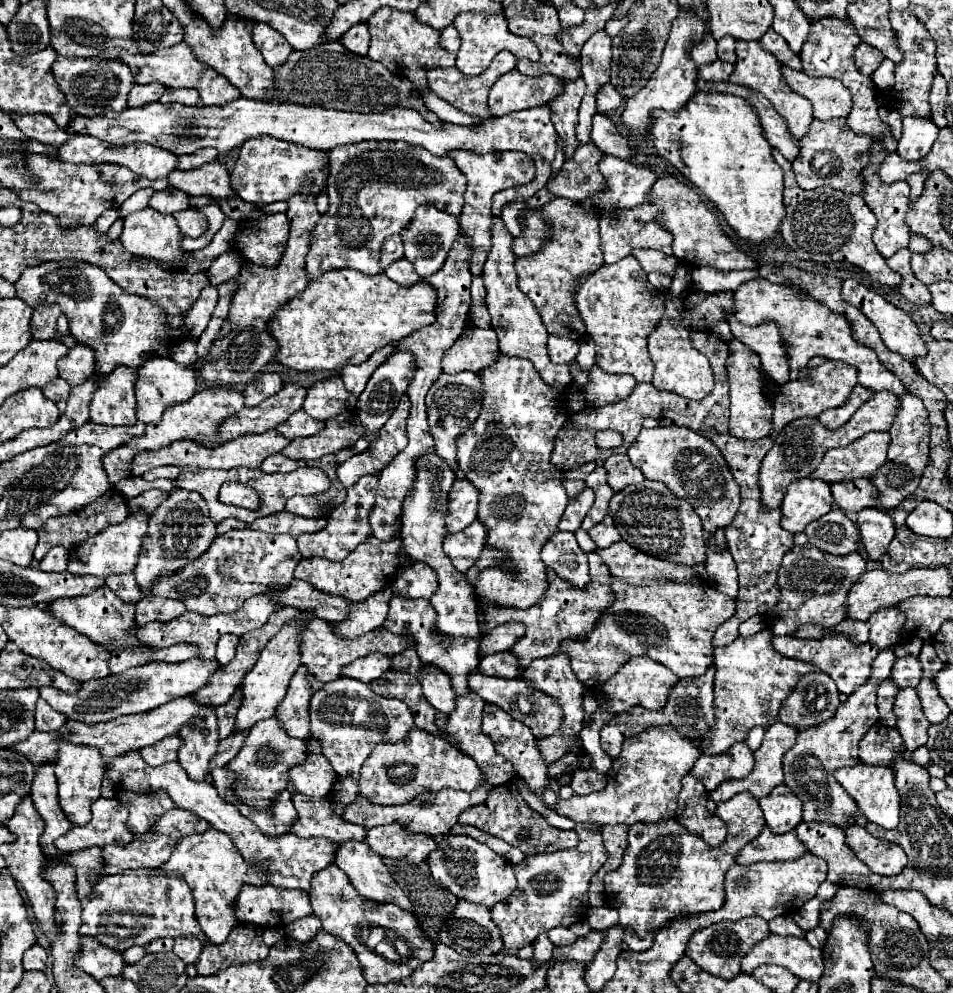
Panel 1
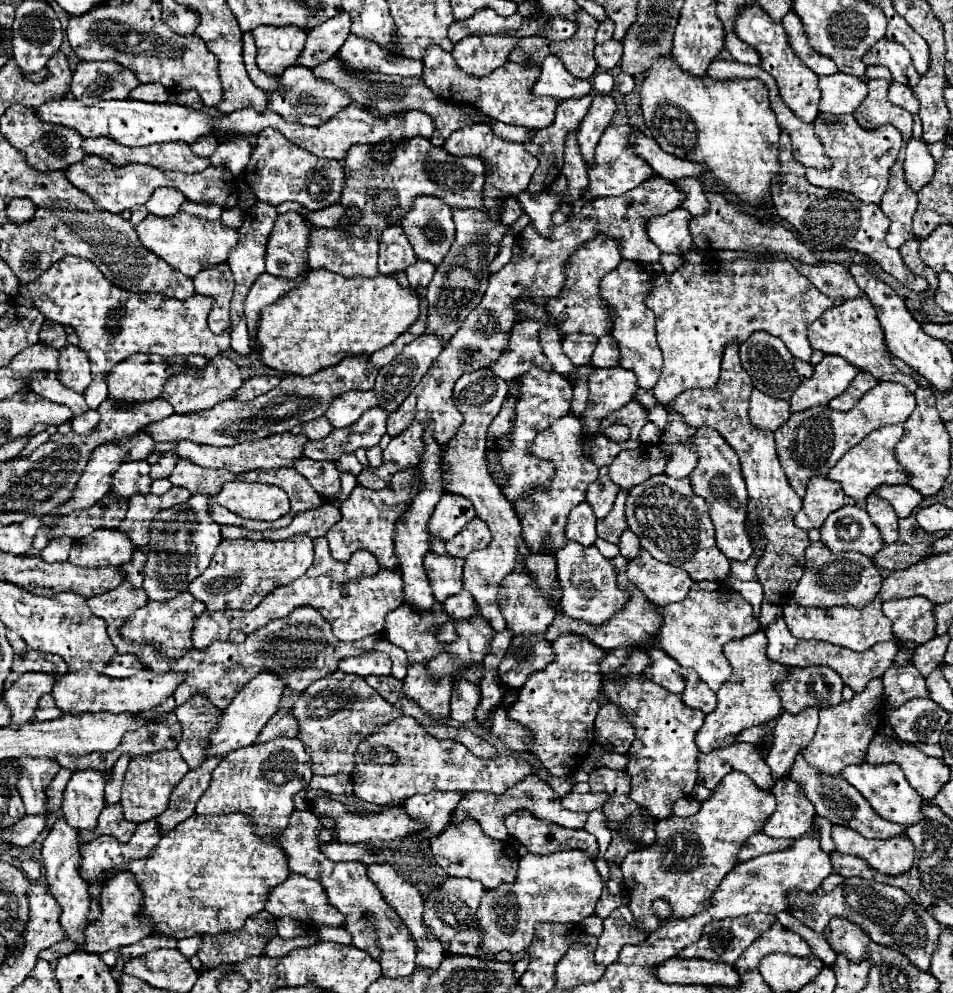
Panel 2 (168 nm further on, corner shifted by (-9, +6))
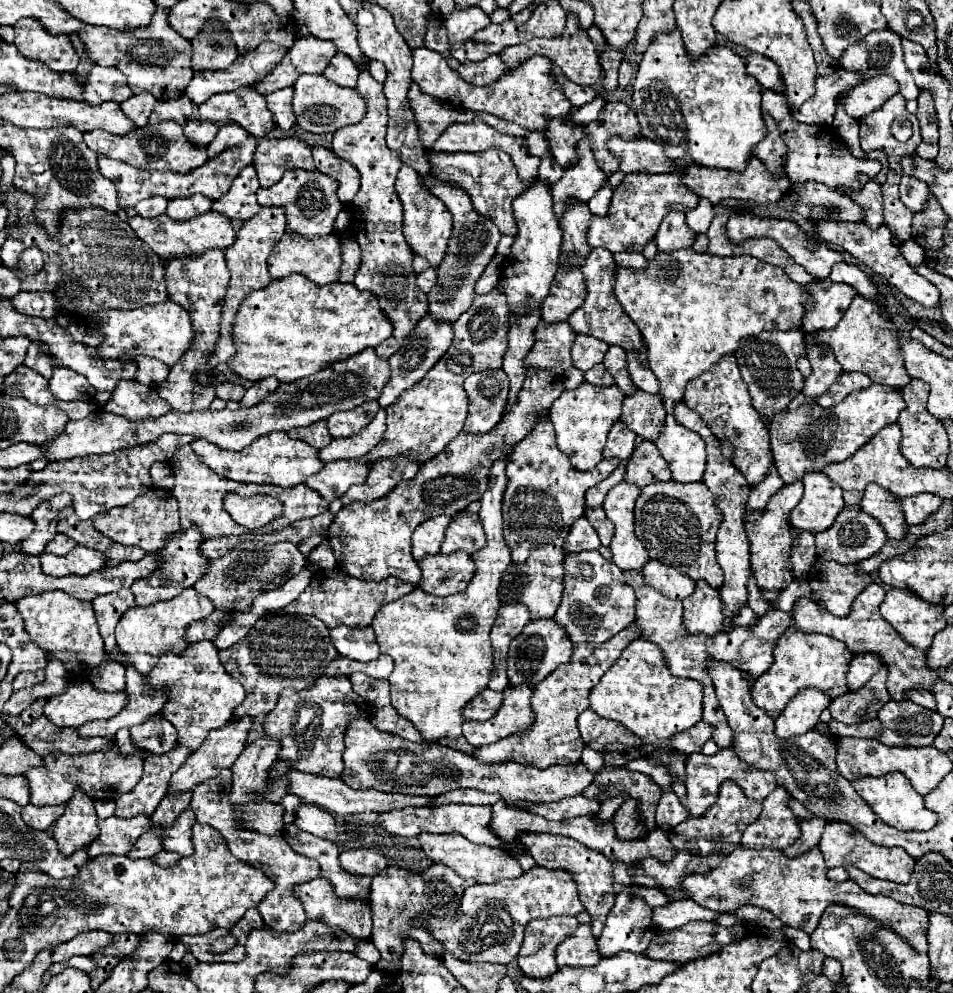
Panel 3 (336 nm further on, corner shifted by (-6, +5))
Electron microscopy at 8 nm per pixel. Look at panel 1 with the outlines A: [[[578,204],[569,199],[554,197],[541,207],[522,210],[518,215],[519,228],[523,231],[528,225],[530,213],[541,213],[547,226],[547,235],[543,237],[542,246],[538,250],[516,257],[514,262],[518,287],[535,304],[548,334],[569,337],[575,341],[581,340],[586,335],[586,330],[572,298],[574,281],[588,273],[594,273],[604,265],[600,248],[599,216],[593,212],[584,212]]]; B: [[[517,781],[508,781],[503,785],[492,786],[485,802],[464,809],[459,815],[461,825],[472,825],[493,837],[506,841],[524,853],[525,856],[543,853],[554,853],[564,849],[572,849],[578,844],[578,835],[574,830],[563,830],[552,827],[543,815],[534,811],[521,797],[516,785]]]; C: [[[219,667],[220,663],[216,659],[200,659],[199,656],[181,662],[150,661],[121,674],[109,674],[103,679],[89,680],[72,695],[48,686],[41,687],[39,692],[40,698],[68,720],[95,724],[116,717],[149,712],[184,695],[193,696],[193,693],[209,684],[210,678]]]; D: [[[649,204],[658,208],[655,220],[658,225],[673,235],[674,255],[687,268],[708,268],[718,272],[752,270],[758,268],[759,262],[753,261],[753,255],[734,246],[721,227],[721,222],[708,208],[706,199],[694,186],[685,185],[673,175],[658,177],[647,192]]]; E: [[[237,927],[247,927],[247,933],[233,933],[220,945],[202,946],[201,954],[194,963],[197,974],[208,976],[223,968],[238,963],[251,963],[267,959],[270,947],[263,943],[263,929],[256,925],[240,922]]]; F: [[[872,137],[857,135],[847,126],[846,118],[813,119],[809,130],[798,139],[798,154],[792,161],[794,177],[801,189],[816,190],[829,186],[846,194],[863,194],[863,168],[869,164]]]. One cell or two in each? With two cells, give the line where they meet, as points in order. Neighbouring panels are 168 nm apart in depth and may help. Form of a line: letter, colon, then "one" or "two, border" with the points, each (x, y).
A: one
B: one
C: one
D: one
E: one
F: one

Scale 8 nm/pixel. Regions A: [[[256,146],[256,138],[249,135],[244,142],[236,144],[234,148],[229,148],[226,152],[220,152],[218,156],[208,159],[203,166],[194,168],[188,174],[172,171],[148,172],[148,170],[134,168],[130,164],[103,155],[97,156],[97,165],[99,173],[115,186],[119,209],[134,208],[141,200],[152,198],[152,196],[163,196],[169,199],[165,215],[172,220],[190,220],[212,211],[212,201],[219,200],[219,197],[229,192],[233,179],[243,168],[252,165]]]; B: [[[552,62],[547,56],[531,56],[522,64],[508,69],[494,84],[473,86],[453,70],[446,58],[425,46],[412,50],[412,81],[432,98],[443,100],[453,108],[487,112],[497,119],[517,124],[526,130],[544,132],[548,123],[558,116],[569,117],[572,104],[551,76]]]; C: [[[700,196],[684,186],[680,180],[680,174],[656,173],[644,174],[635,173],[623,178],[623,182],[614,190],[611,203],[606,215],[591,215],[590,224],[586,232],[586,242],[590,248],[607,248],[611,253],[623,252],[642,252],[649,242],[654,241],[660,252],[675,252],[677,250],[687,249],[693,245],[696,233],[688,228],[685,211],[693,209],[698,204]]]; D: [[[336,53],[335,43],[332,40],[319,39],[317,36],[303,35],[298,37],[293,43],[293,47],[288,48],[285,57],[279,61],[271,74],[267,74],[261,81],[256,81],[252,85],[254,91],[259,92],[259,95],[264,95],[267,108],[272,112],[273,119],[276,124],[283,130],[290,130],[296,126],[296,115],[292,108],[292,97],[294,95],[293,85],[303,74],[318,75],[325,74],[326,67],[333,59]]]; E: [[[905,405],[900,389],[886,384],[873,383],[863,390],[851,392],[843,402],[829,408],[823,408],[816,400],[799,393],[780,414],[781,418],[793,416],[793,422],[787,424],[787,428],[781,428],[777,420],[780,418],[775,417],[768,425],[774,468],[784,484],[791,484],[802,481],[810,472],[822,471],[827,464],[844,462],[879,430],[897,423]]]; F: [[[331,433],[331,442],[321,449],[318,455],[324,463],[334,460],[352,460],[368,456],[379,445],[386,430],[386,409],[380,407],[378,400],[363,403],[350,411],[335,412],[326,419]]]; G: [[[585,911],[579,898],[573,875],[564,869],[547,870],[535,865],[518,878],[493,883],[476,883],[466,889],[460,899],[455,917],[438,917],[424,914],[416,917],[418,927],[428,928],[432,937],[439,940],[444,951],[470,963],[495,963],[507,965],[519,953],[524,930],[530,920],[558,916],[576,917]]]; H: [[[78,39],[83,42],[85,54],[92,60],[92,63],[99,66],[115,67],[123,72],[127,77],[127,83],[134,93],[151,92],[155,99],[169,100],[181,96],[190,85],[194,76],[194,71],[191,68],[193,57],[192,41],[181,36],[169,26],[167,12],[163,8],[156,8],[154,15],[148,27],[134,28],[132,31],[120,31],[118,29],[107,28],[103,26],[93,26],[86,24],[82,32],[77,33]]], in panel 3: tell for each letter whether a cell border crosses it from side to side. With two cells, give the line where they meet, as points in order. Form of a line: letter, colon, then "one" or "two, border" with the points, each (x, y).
A: two, border (169, 200), (175, 197), (199, 193), (206, 195), (211, 201)
B: one
C: two, border (684, 211), (676, 208), (671, 209), (658, 225), (653, 236), (654, 240)
D: two, border (291, 87), (286, 86), (264, 95)
E: one
F: two, border (379, 406), (370, 421), (355, 434), (332, 438)
G: one
H: one

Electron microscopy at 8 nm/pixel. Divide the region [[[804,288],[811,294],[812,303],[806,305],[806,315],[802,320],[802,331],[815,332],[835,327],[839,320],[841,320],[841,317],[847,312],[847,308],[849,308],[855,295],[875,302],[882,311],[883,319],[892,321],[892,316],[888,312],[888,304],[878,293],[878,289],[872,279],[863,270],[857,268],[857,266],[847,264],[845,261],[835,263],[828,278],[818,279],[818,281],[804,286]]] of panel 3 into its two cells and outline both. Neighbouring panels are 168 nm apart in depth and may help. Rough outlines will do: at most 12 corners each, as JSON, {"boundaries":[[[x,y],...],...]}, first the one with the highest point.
{"boundaries":[[[841,261],[832,266],[832,282],[853,287],[859,296],[878,305],[892,321],[888,304],[863,270]],[[830,278],[804,286],[802,331],[836,326],[858,292]]]}

